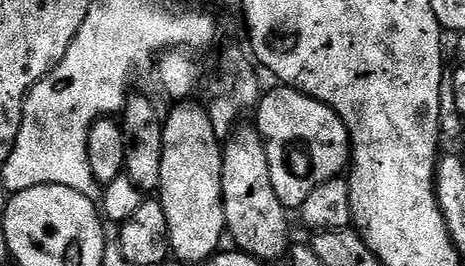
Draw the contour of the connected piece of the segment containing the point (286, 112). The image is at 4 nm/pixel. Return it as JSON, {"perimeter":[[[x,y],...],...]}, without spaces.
{"perimeter":[[[275,87],[272,93],[264,92],[259,98],[257,112],[259,122],[257,128],[263,136],[263,145],[267,149],[269,159],[269,175],[273,179],[273,191],[277,191],[277,199],[288,210],[298,210],[329,179],[340,176],[348,168],[351,159],[351,135],[343,118],[338,117],[325,103],[300,93],[290,87]]]}

